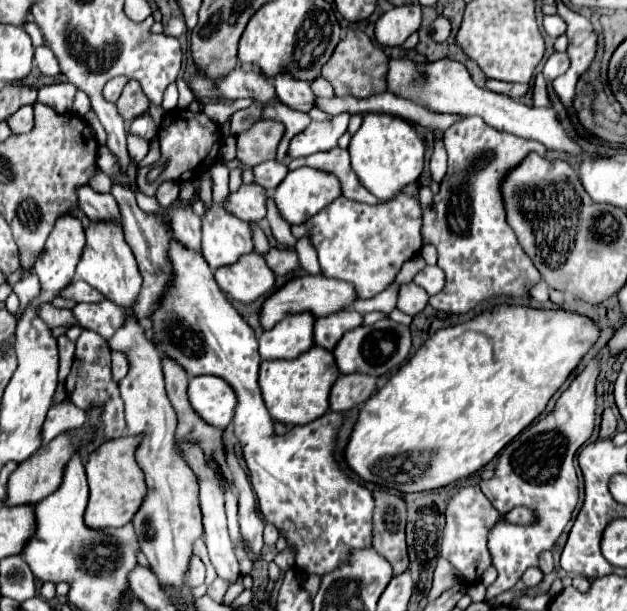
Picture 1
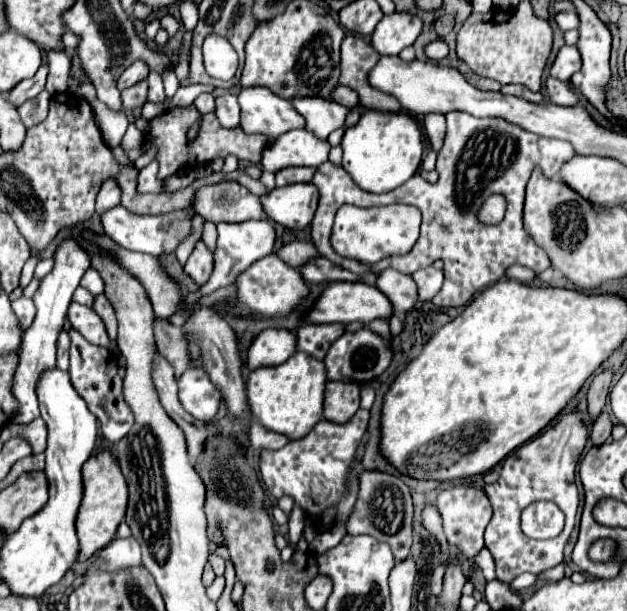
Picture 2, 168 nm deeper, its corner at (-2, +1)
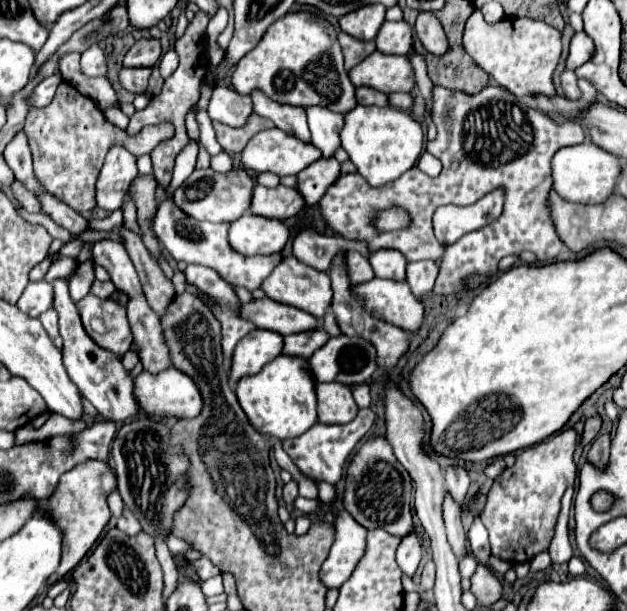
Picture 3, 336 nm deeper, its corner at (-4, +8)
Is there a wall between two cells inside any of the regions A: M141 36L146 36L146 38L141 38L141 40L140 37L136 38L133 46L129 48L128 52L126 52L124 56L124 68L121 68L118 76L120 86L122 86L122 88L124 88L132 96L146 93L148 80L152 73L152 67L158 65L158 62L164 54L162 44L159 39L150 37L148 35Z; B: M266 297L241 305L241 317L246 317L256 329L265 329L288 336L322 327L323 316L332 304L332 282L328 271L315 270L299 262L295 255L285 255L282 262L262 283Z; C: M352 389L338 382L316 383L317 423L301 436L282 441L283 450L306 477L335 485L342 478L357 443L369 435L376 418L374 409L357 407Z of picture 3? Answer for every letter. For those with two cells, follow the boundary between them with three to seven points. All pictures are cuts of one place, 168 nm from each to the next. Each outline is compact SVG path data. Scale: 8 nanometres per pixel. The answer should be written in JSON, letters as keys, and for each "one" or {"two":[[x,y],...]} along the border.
{"A":{"two":[[124,67],[146,66],[151,68]]},"B":{"two":[[266,297],[299,307],[320,320]]},"C":{"two":[[360,409],[352,419],[345,423],[327,424],[317,422]]}}

